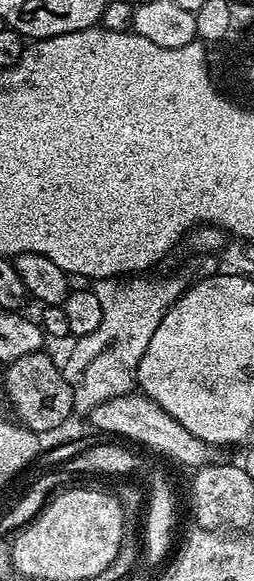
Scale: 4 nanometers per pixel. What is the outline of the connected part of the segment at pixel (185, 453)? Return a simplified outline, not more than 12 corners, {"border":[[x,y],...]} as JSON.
{"border":[[143,394],[116,396],[90,413],[187,470],[213,463],[213,445]]}

